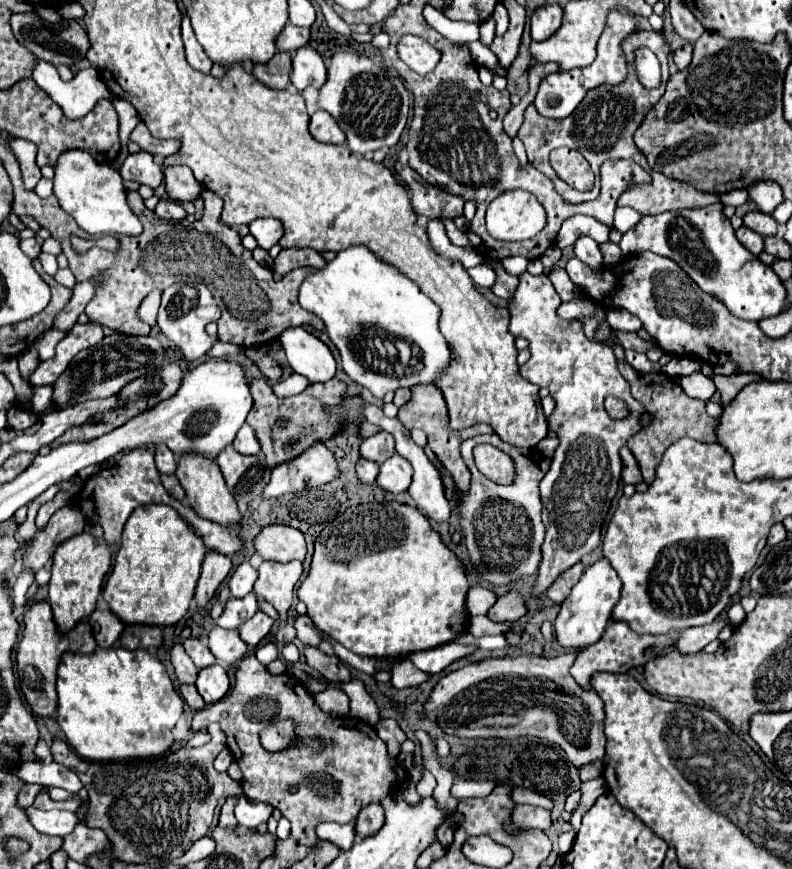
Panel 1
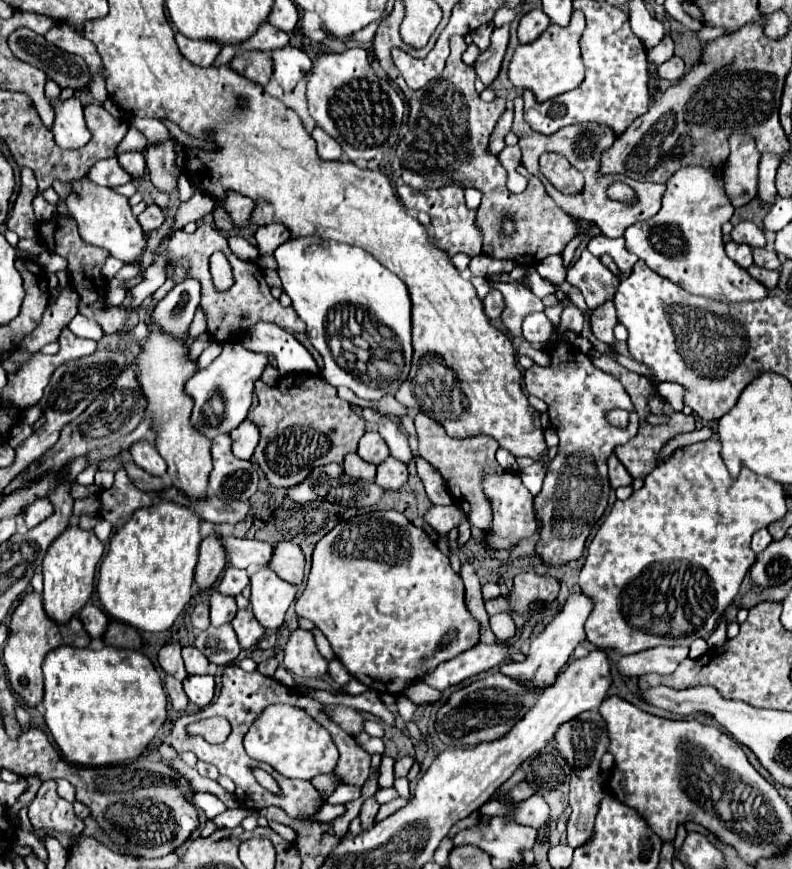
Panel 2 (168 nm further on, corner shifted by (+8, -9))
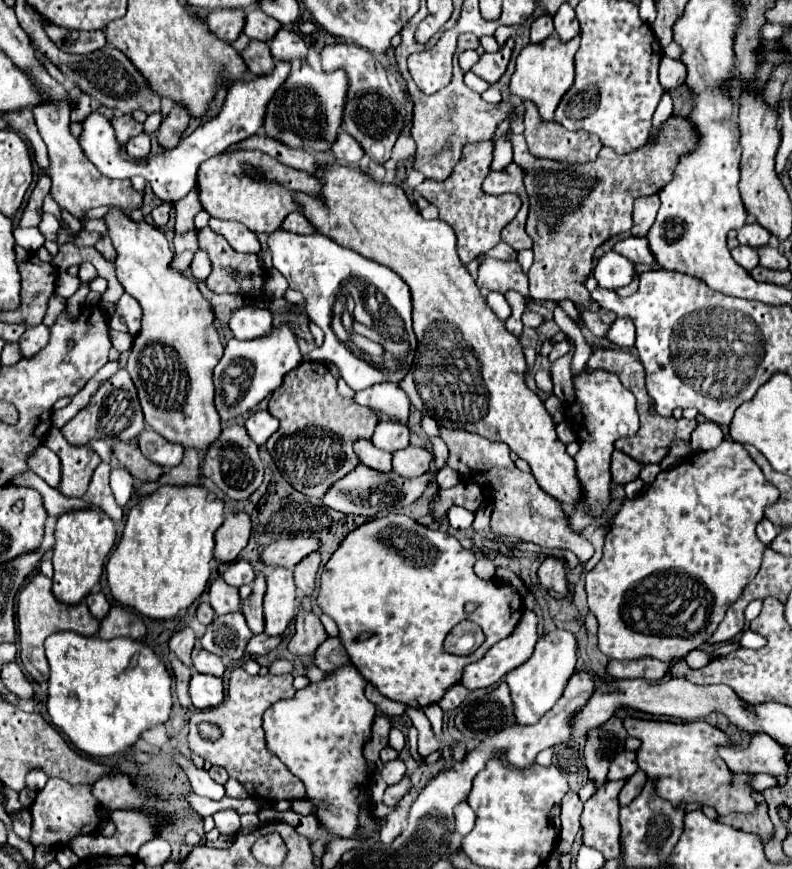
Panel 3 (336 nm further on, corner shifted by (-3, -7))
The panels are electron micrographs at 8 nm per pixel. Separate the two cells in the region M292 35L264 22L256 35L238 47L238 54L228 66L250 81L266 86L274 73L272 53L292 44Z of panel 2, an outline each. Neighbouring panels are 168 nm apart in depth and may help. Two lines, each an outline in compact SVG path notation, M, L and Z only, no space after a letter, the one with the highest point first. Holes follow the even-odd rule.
M264 22L261 24L260 30L257 30L256 35L249 38L249 41L245 41L238 47L241 51L259 50L265 52L274 52L285 46L292 44L292 35L283 30L278 30L275 26Z
M239 51L230 62L228 66L232 70L263 87L269 83L274 73L272 52Z

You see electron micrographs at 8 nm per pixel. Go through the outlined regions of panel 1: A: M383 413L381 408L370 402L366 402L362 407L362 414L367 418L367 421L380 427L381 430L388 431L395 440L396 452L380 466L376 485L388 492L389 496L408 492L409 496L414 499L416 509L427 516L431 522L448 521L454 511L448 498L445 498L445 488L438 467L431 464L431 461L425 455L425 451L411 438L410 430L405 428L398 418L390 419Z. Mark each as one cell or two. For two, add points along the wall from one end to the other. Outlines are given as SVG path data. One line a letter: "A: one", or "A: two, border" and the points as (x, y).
A: two, border (396, 451), (413, 470), (408, 491)

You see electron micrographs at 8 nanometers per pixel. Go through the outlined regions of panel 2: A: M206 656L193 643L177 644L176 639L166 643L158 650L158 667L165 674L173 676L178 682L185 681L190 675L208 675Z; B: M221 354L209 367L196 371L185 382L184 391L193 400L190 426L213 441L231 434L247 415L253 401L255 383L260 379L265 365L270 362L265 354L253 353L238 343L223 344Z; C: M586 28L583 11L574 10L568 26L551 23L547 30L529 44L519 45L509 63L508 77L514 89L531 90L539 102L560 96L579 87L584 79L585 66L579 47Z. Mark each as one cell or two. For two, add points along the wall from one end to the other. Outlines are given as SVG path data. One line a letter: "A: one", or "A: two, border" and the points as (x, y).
A: two, border (183, 644), (181, 656), (184, 668), (189, 675)
B: one
C: one

